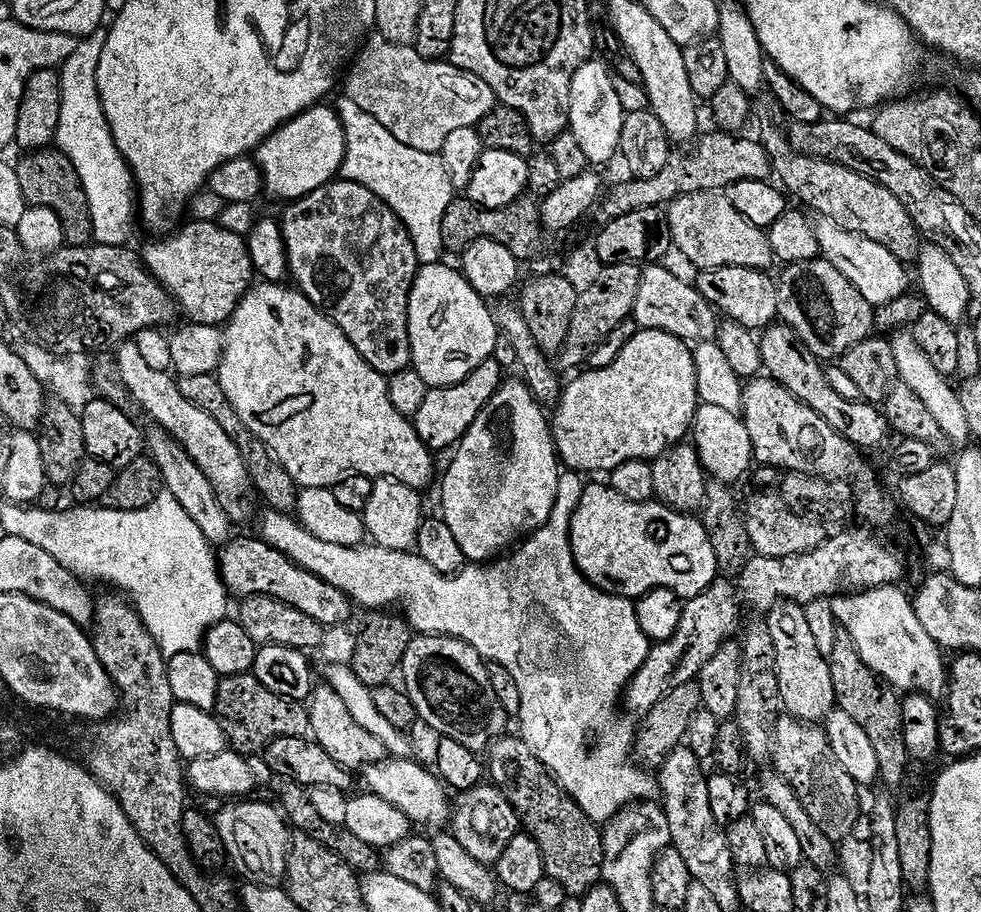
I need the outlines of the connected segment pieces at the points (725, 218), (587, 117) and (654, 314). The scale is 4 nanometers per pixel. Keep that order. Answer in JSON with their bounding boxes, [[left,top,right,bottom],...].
[[666,192,774,272],[568,58,626,166],[634,266,722,342]]

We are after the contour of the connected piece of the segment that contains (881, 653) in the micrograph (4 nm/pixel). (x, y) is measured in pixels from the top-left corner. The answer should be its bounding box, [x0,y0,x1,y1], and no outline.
[832,586,950,698]

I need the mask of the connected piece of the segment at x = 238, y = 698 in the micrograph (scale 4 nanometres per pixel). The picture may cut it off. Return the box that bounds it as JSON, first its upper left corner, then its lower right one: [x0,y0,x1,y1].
[214,674,309,754]

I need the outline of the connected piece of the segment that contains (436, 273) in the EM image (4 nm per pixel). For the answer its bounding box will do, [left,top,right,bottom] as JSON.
[408,262,498,388]

